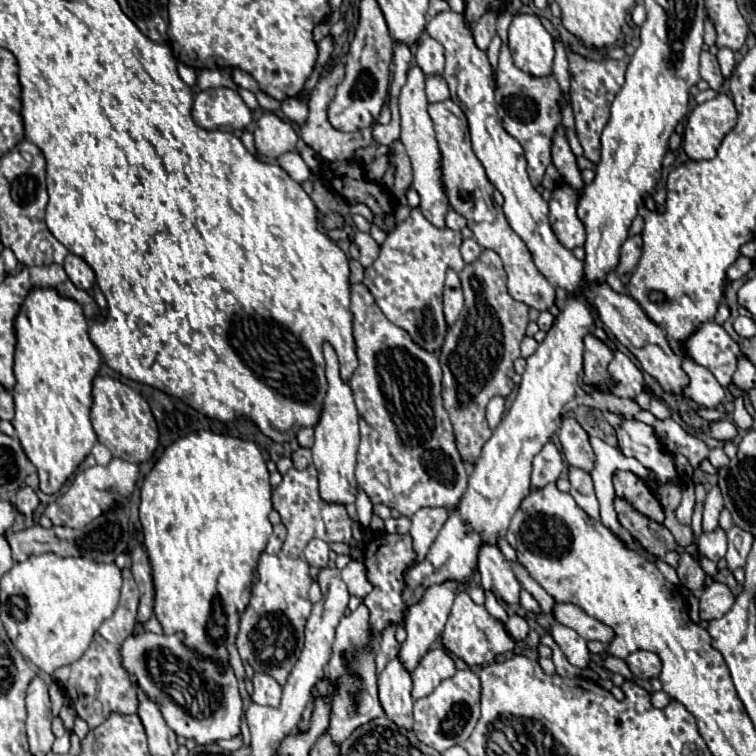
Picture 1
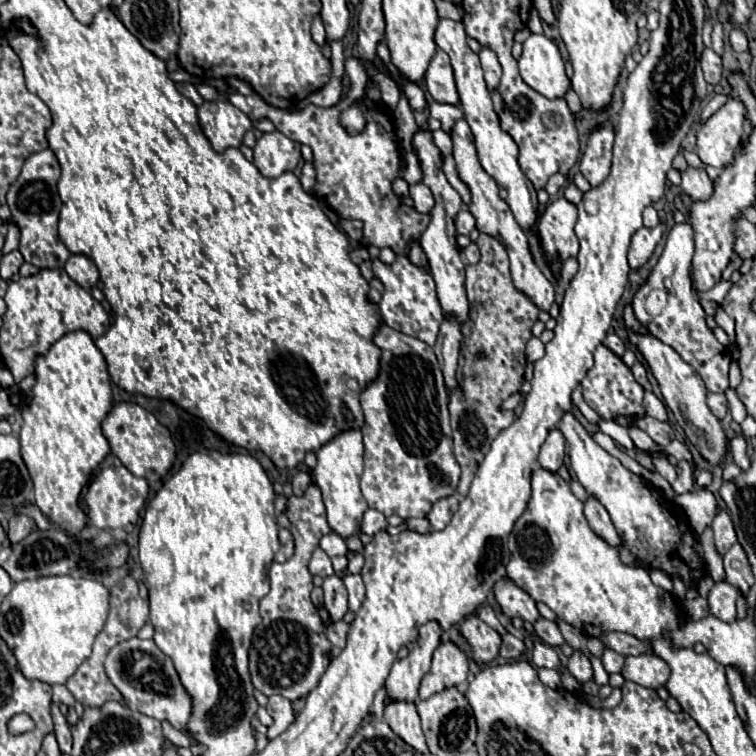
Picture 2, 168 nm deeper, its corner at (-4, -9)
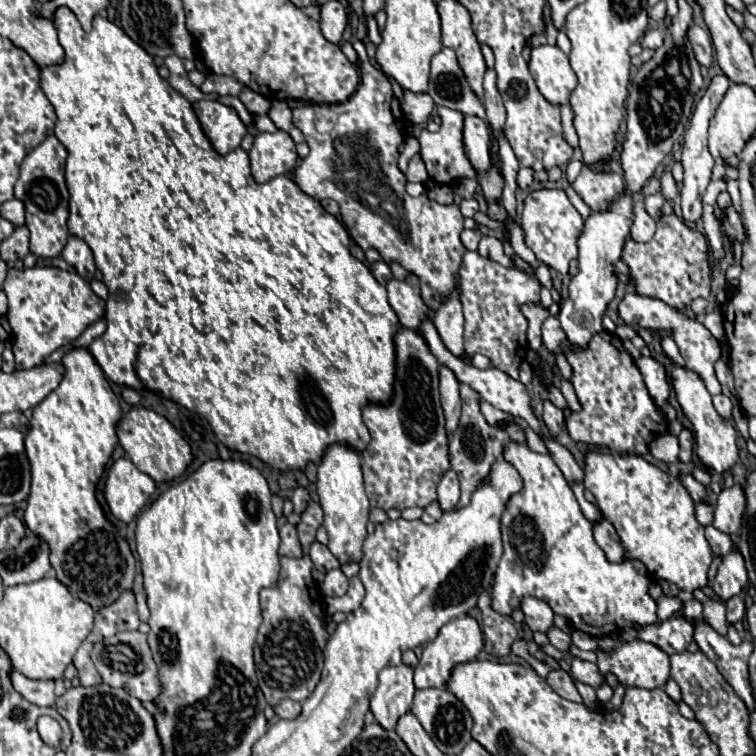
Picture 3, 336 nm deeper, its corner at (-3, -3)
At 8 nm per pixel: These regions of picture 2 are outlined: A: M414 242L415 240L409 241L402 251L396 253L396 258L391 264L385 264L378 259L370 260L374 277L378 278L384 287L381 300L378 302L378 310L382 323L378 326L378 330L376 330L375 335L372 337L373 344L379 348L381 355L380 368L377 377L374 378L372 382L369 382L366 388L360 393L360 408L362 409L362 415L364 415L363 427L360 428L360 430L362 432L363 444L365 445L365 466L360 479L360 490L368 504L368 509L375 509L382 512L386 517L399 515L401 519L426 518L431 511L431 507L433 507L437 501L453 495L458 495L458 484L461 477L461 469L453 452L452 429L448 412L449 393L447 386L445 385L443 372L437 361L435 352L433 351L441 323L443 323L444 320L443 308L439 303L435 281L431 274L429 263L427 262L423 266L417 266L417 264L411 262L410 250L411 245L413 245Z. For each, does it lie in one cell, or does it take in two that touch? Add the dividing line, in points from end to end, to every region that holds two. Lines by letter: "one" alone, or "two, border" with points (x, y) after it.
A: two, border (382, 323), (417, 337), (432, 347)

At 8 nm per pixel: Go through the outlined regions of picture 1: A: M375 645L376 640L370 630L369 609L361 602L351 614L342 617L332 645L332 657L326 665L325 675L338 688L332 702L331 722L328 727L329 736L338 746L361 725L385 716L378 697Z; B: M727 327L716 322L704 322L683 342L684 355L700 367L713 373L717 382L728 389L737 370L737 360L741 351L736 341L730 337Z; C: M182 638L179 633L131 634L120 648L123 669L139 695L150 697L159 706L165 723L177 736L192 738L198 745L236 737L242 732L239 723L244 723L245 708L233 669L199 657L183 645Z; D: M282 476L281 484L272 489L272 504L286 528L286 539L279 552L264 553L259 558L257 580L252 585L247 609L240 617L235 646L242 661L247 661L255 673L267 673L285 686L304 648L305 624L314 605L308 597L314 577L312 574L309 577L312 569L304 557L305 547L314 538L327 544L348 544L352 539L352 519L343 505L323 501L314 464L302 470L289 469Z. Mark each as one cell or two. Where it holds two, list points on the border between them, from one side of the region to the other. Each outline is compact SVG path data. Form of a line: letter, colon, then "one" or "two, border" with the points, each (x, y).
A: one
B: one
C: one
D: one

